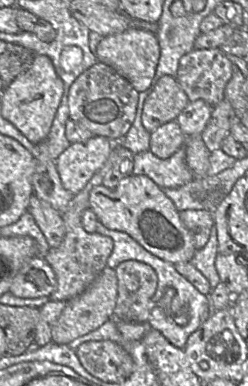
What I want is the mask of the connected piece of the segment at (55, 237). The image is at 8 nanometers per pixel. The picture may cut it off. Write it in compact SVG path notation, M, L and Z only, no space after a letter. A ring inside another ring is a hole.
M34 194L30 196L27 211L33 216L50 248L58 247L65 234L62 214Z

